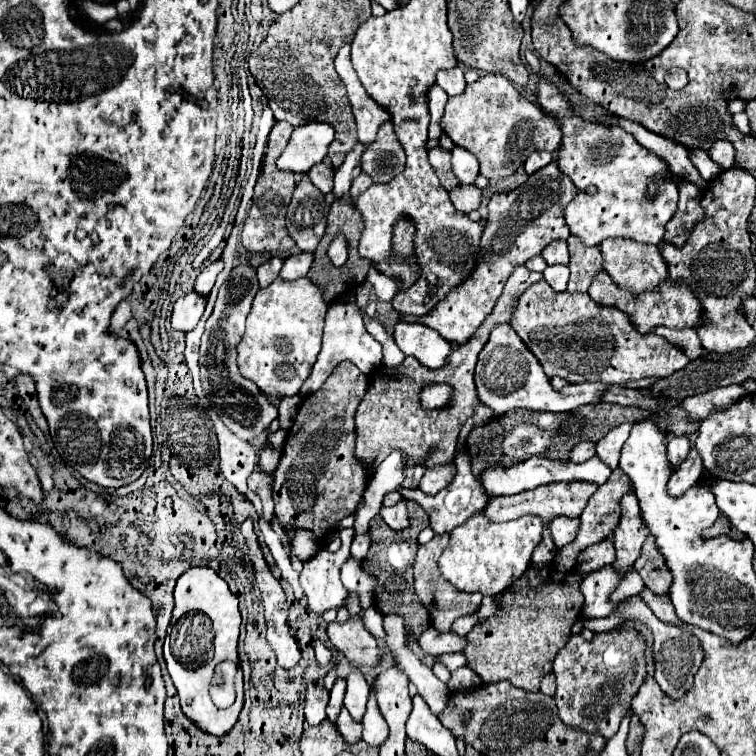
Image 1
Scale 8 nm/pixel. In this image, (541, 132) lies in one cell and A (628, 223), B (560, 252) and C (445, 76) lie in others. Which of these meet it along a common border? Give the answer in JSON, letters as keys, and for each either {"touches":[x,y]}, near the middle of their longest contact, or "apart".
{"A":{"touches":[557,125]},"B":"apart","C":{"touches":[460,93]}}

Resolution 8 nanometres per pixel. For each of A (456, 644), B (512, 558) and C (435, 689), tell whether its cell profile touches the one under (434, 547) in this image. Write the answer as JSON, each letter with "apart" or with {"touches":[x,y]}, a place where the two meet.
{"A":{"touches":[439,630]},"B":{"touches":[447,579]},"C":"apart"}

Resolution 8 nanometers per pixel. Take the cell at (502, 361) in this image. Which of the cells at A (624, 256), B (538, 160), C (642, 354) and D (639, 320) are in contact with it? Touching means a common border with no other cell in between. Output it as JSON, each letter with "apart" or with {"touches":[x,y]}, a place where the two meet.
{"A":"apart","B":"apart","C":{"touches":[529,350]},"D":"apart"}

